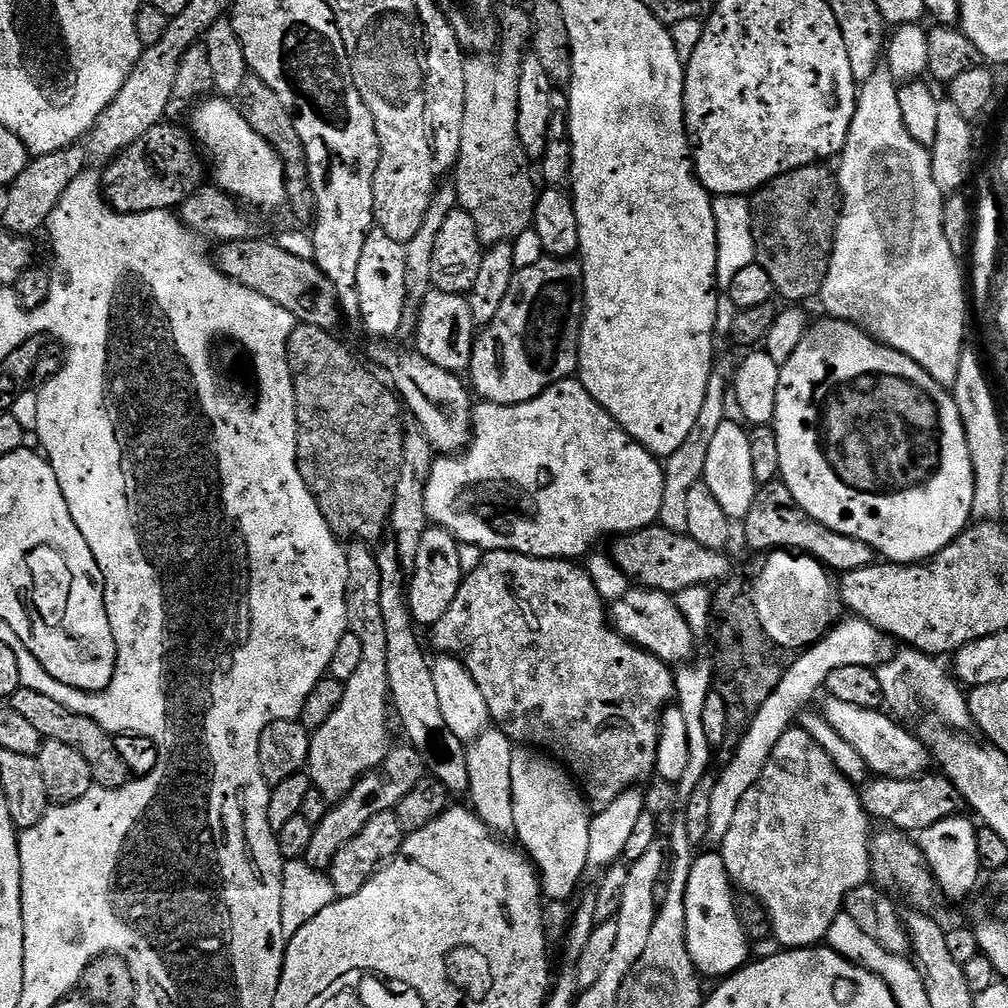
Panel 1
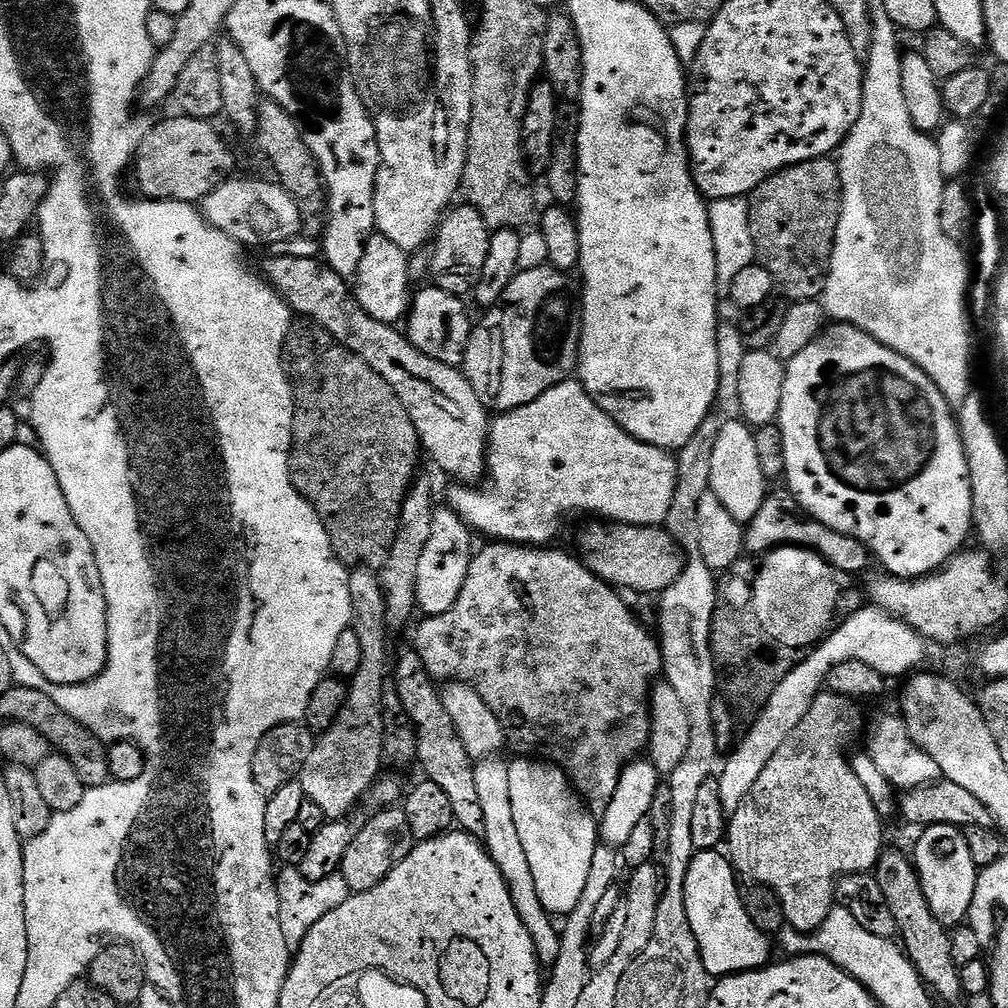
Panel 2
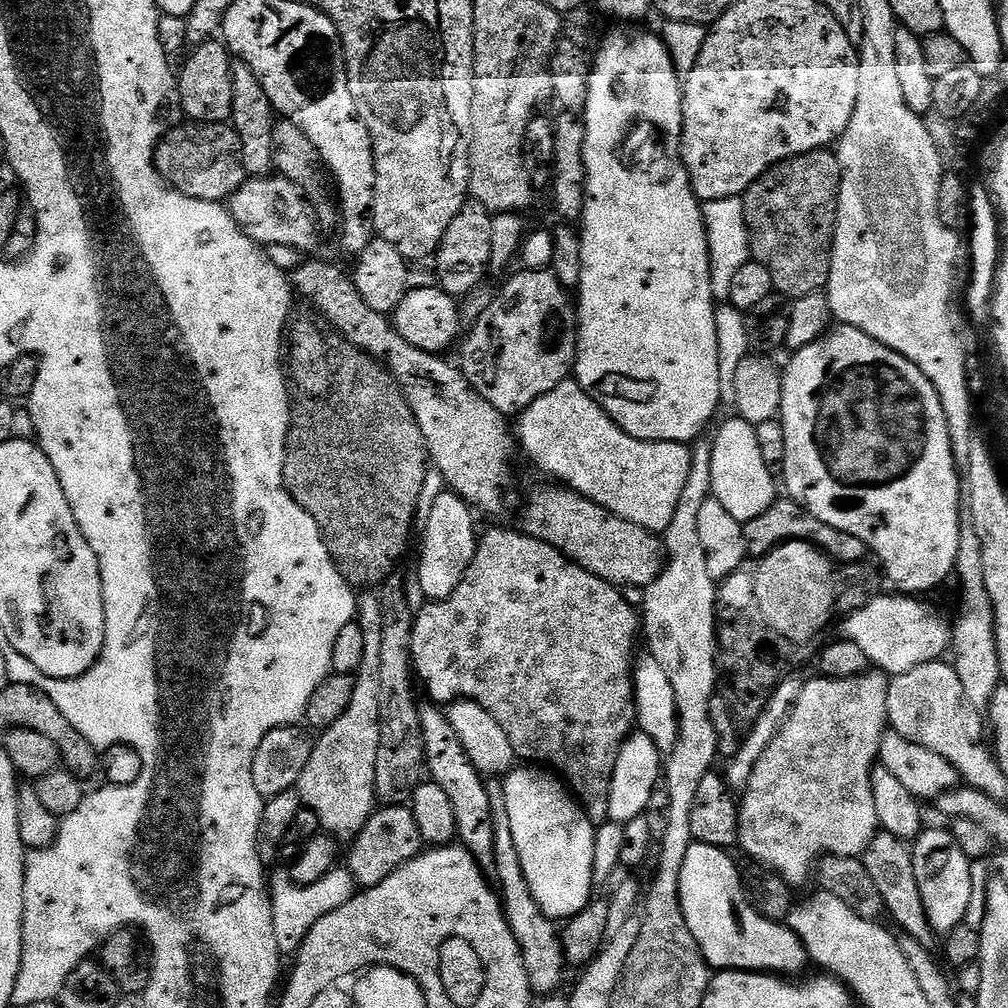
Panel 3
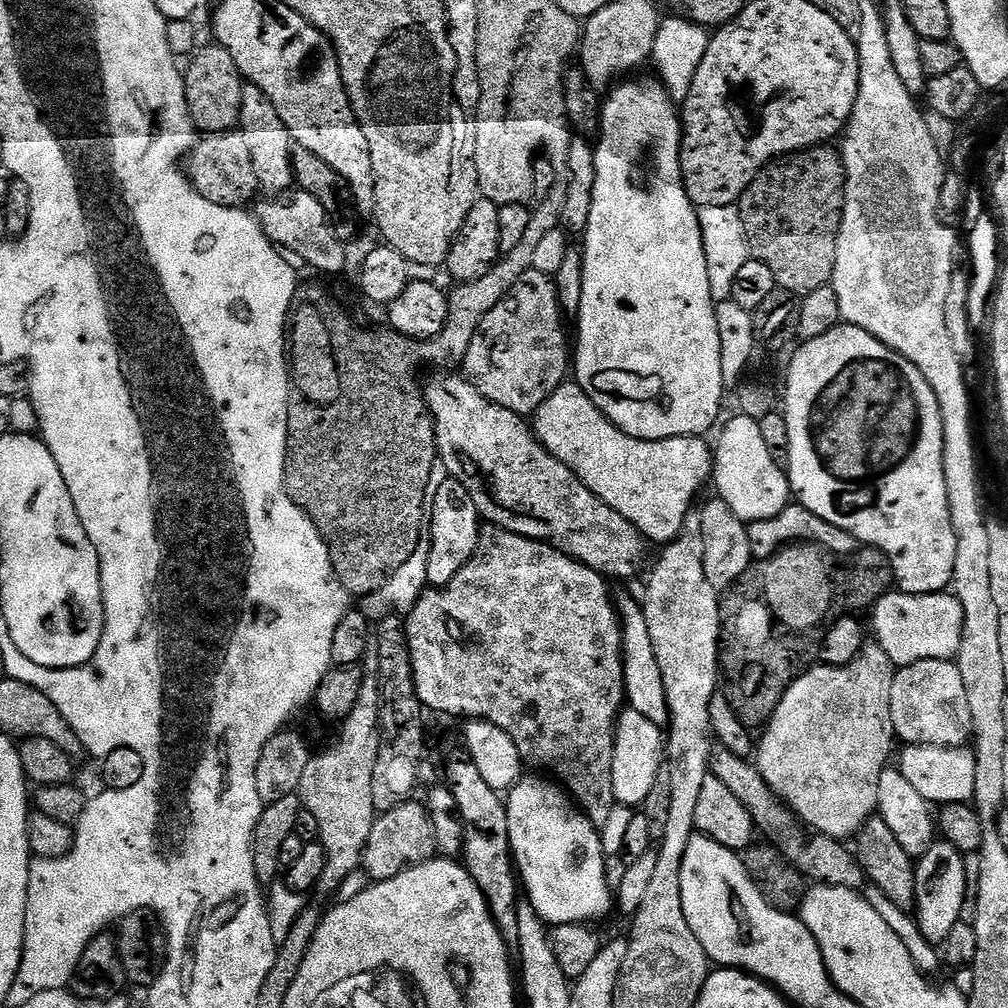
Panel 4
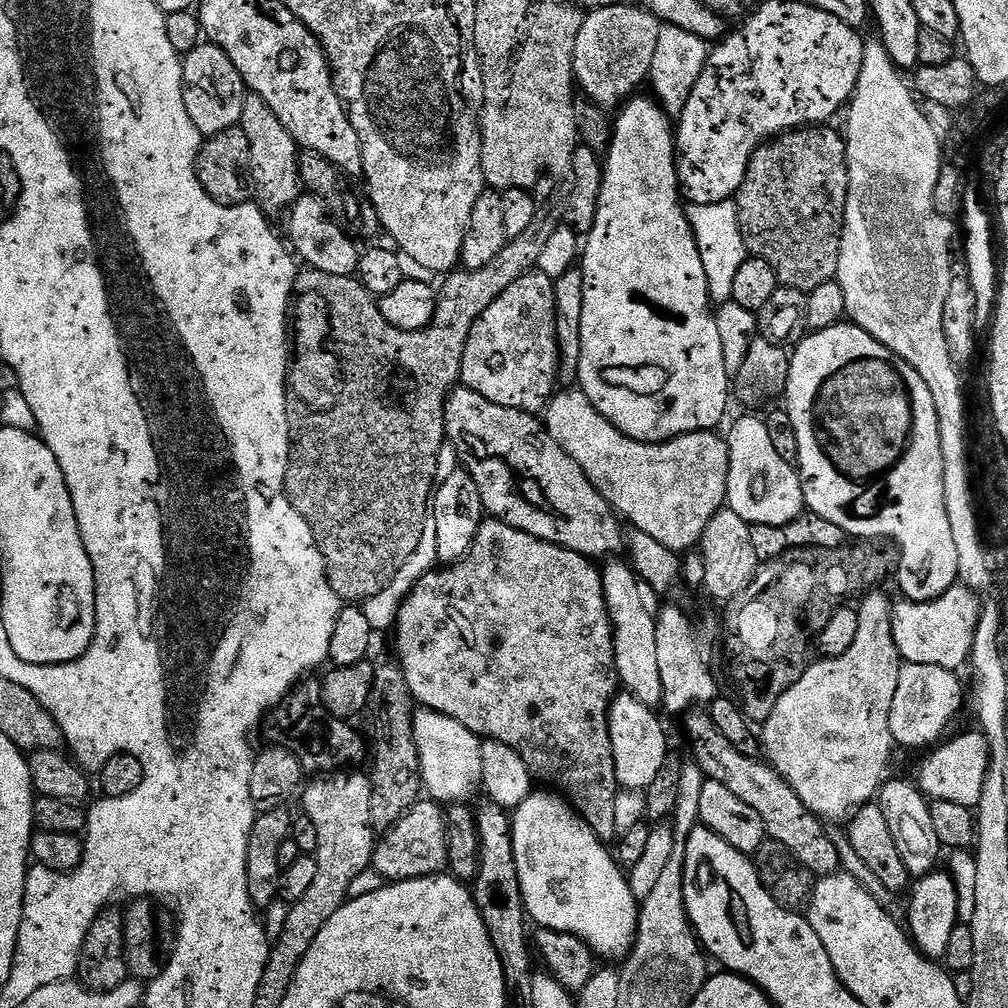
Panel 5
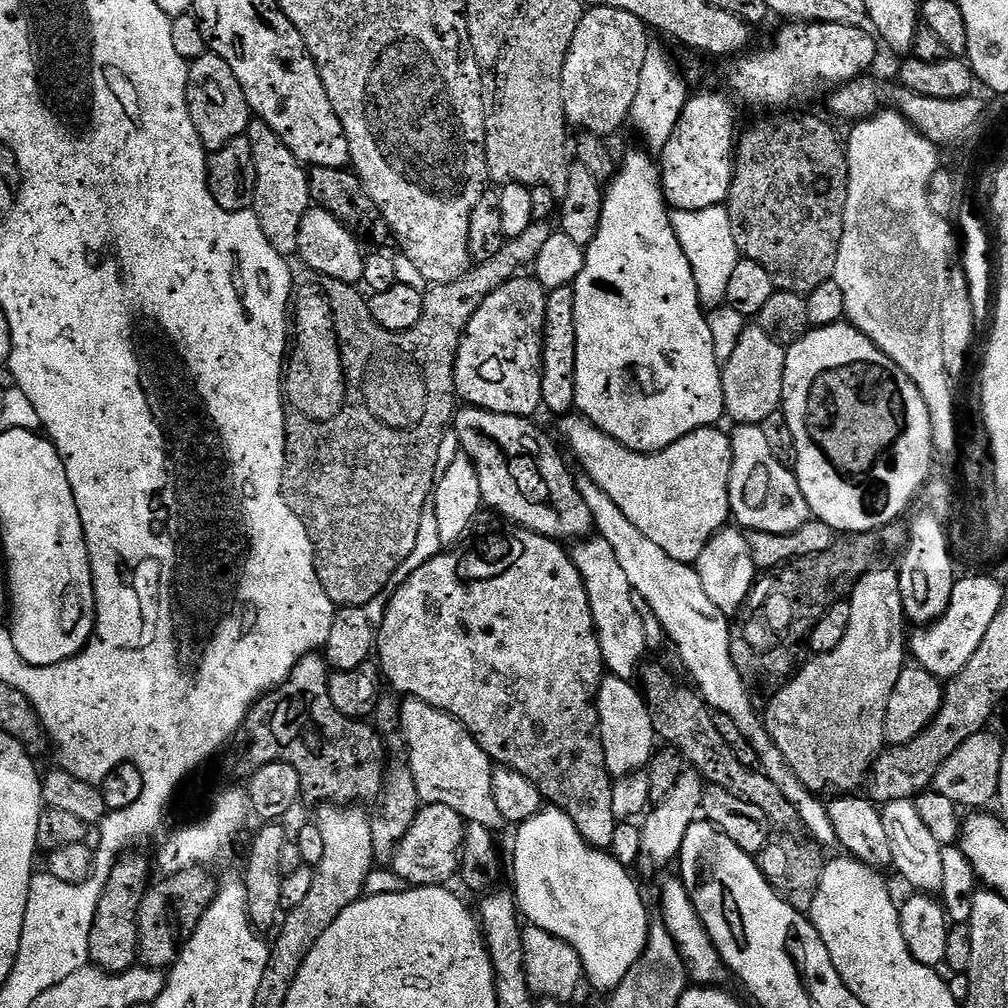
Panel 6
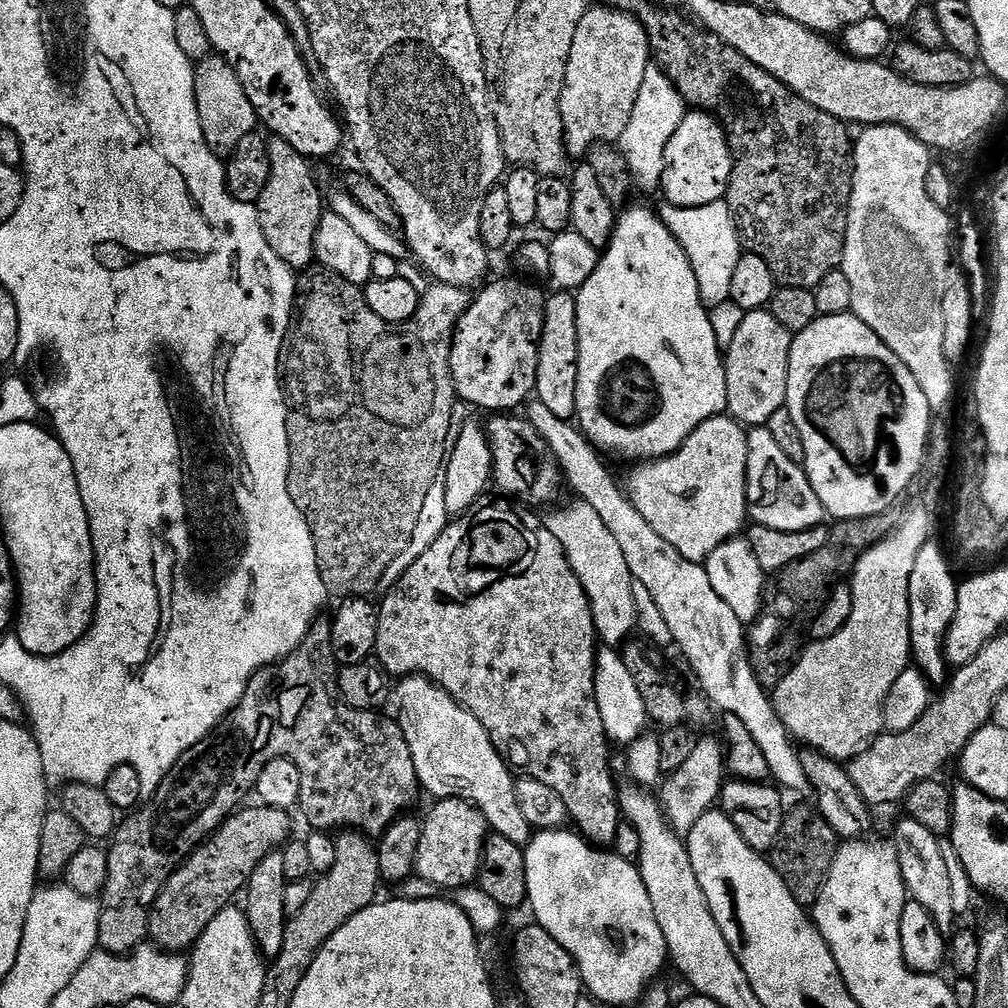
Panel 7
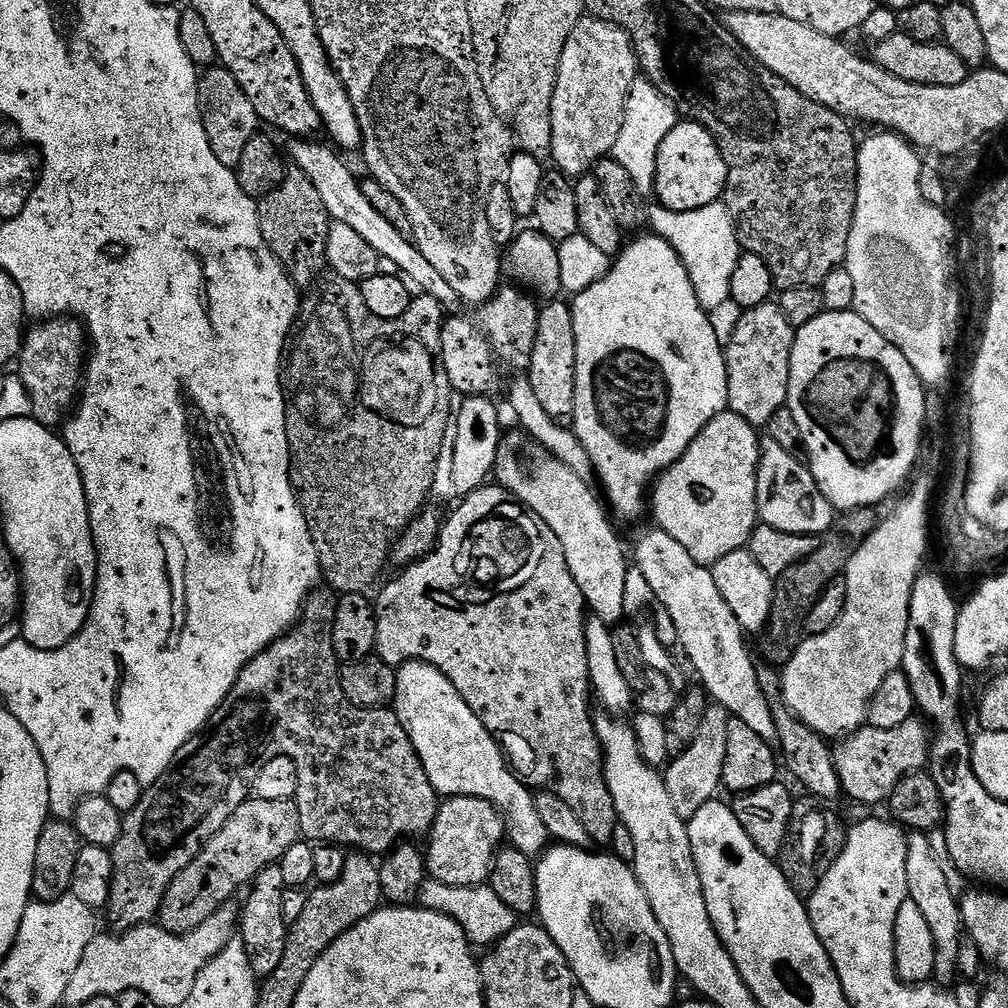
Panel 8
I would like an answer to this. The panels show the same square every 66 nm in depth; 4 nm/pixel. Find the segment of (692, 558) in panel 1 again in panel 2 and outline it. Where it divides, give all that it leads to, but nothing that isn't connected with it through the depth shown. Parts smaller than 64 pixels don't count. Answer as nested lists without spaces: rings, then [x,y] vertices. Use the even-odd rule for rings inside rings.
[[[615,522],[588,523],[592,524],[586,525],[580,532],[579,555],[583,564],[598,579],[605,580],[613,588],[625,593],[663,594],[682,574],[686,553],[680,543],[668,533],[667,527]]]

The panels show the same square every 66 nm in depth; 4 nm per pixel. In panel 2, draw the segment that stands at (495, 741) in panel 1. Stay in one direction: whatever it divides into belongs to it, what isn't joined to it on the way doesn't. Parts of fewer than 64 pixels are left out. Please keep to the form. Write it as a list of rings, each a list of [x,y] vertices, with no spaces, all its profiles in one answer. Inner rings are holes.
[[[495,755],[475,761],[474,782],[478,789],[478,802],[482,805],[484,826],[482,843],[487,848],[492,861],[498,866],[510,890],[510,898],[514,898],[514,910],[518,910],[518,918],[522,918],[526,930],[530,930],[530,938],[534,938],[534,950],[538,954],[541,965],[551,966],[558,958],[560,934],[557,925],[552,925],[553,917],[542,906],[542,898],[538,898],[538,886],[534,886],[530,861],[526,859],[526,849],[522,846],[522,837],[518,834],[517,824],[514,823],[514,809],[510,802],[509,761],[500,759],[499,755]]]

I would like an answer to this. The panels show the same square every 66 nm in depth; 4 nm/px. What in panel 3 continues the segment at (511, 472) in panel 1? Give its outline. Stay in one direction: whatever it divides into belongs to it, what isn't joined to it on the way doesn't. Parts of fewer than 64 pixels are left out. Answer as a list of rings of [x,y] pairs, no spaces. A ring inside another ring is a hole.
[[[565,382],[559,384],[554,390],[550,390],[550,394],[546,394],[542,398],[534,401],[525,412],[519,413],[520,432],[518,428],[518,444],[524,447],[526,455],[532,459],[532,464],[540,472],[545,472],[548,478],[559,482],[565,488],[573,488],[578,494],[582,494],[586,498],[590,498],[595,504],[600,504],[606,510],[610,510],[614,514],[618,514],[622,518],[626,518],[630,522],[634,522],[638,526],[642,526],[646,530],[663,534],[667,532],[676,511],[678,504],[682,498],[682,492],[686,490],[686,484],[690,478],[690,470],[692,469],[692,448],[687,443],[675,444],[669,440],[639,440],[630,434],[623,432],[620,427],[613,422],[608,415],[602,410],[602,406],[598,406],[598,402],[594,402],[589,398],[588,393],[580,389],[579,384],[575,382]]]

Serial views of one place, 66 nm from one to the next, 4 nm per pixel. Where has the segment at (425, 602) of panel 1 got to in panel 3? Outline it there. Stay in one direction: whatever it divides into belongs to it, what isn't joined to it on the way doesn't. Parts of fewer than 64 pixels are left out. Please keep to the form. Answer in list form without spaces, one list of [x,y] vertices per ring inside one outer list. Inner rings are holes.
[[[451,490],[444,493],[432,504],[428,512],[428,525],[424,528],[424,545],[420,548],[420,588],[428,595],[429,601],[448,600],[458,590],[470,562],[476,557],[478,531],[473,509]]]

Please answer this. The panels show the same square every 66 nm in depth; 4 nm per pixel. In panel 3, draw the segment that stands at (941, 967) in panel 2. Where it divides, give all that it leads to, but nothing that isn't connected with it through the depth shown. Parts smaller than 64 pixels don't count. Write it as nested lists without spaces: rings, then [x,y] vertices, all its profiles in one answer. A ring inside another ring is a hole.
[[[883,830],[877,831],[876,837],[863,854],[863,862],[870,879],[878,894],[882,894],[885,913],[897,925],[899,931],[910,934],[923,948],[931,949],[932,943],[937,943],[937,933],[930,926],[930,918],[926,918],[926,906],[922,906],[922,894],[918,894],[918,878],[914,878],[914,862],[912,848],[905,841],[897,840],[895,836]]]

